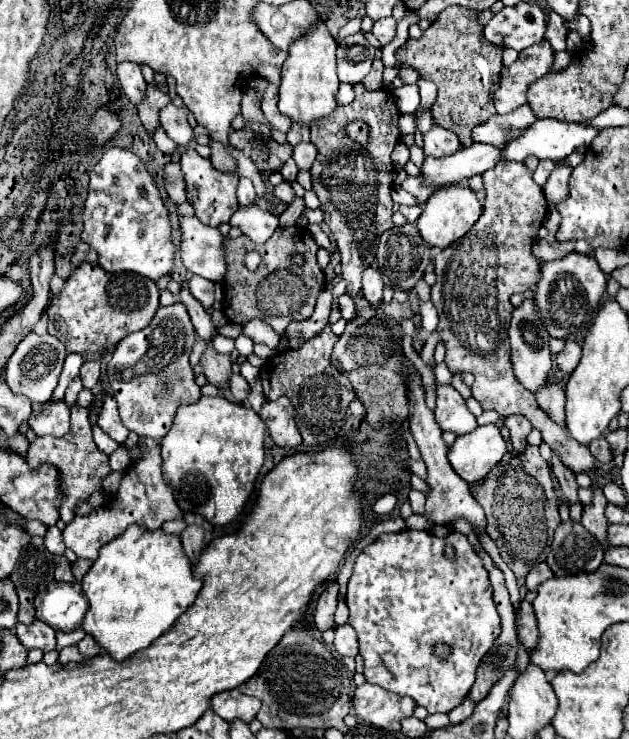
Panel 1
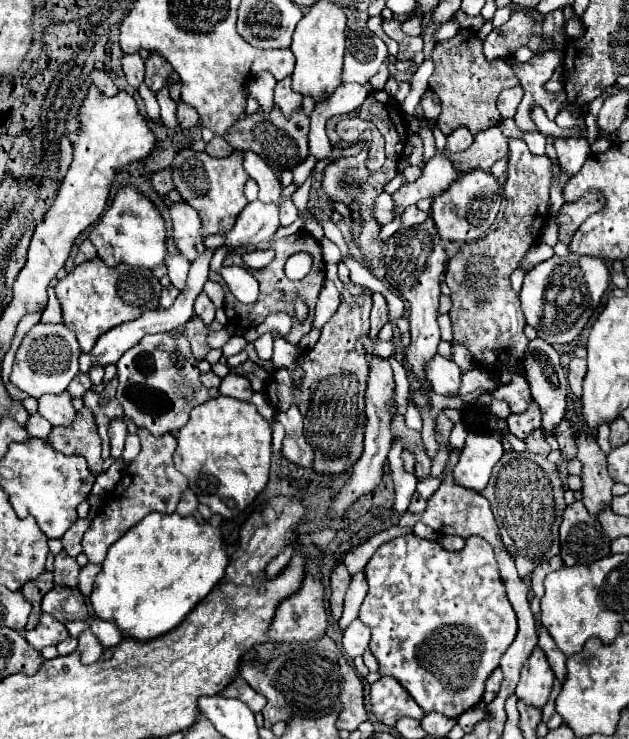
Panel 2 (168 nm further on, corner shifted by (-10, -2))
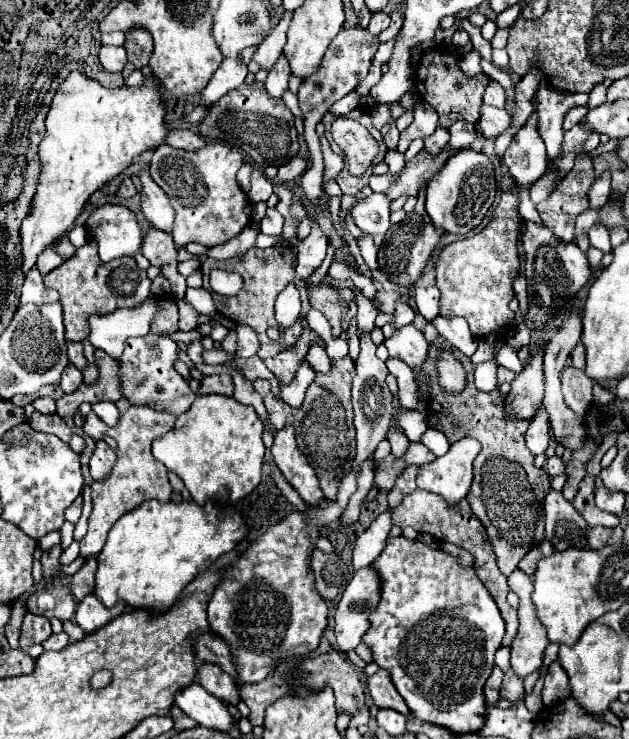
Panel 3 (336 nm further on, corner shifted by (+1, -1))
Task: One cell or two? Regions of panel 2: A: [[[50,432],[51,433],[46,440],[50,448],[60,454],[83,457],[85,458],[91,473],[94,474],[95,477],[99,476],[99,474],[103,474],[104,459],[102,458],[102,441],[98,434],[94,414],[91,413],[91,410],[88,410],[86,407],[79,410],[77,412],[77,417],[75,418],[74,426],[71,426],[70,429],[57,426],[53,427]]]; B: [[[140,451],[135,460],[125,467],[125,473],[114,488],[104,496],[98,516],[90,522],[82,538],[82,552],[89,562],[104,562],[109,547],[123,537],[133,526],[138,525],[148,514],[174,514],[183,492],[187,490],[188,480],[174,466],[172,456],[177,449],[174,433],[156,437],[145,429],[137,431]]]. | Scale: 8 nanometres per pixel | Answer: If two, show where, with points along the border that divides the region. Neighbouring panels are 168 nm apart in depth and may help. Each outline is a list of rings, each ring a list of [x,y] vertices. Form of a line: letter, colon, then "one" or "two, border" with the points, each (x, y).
A: one
B: one

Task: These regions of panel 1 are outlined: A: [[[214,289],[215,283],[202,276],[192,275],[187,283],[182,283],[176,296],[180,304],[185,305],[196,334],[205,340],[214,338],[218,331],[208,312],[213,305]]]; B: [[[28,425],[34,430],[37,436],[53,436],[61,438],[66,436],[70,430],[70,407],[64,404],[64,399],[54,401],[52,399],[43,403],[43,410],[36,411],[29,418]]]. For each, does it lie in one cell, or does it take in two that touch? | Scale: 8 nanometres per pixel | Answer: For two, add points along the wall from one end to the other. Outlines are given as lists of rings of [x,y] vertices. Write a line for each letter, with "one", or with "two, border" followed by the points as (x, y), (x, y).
A: two, border (187, 283), (190, 293), (207, 310)
B: one

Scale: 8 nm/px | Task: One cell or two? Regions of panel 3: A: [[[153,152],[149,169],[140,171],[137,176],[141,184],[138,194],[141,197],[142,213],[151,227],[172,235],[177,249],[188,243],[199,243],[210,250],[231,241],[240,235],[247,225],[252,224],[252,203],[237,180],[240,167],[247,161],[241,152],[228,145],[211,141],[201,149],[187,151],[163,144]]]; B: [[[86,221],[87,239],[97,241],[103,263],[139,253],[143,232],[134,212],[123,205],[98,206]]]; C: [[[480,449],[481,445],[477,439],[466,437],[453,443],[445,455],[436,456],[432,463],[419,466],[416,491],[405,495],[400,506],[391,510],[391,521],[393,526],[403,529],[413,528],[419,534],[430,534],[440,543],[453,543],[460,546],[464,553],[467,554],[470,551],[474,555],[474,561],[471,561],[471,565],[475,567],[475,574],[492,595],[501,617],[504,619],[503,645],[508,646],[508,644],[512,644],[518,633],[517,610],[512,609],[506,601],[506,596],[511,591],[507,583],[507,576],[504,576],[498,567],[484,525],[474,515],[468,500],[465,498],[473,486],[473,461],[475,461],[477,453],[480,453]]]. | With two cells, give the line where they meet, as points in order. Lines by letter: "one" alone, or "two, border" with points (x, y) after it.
A: two, border (148, 169), (151, 178), (167, 197), (168, 203), (172, 207), (174, 215), (171, 233)
B: one
C: two, border (417, 488), (435, 492), (452, 505), (457, 504), (464, 498)

